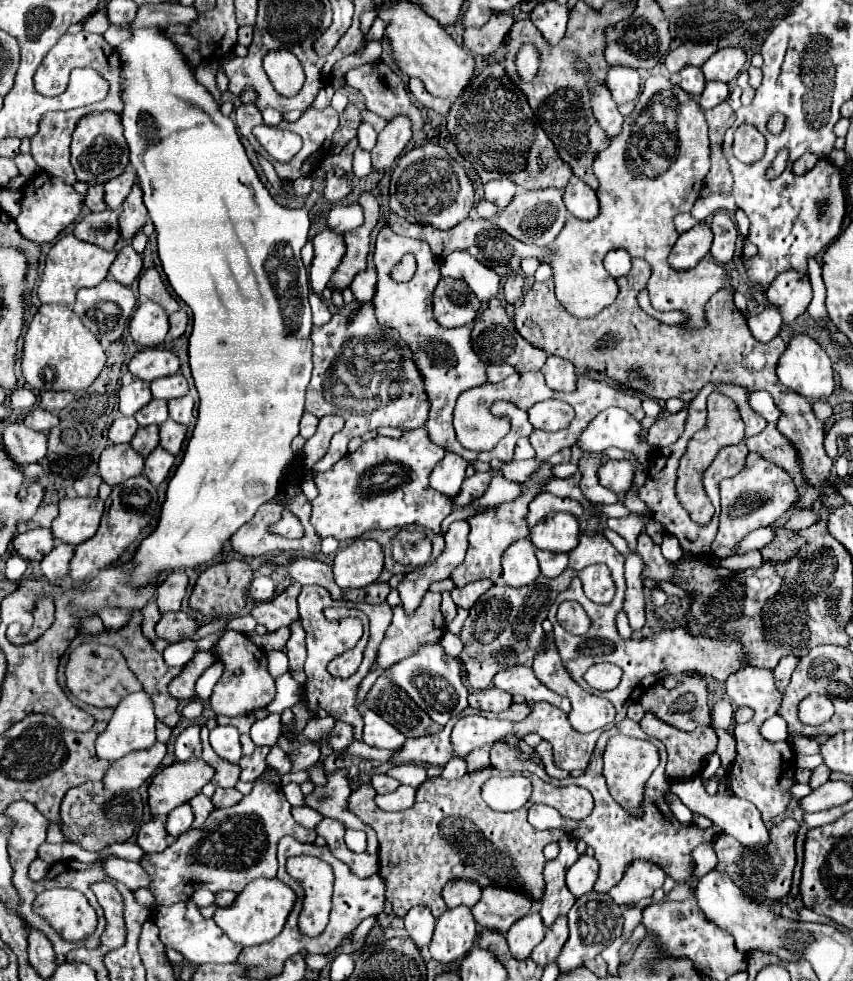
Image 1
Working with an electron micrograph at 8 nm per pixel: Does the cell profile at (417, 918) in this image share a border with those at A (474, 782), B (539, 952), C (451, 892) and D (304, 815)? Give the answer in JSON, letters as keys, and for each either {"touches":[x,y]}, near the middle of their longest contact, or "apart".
{"A":{"touches":[421,905]},"B":"apart","C":"apart","D":"apart"}

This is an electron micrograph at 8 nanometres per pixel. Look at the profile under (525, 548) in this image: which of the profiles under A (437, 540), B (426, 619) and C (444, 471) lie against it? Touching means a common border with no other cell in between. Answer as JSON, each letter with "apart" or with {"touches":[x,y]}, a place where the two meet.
{"A":"apart","B":"apart","C":"apart"}

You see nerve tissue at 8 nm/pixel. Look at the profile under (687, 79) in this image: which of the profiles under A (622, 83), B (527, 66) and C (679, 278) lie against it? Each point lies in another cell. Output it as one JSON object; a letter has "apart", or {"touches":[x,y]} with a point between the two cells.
{"A":"apart","B":"apart","C":{"touches":[679,87]}}

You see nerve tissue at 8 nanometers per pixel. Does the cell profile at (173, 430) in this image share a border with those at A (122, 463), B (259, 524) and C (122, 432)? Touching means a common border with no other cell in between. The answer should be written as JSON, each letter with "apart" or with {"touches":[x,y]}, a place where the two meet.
{"A":"apart","B":"apart","C":"apart"}

